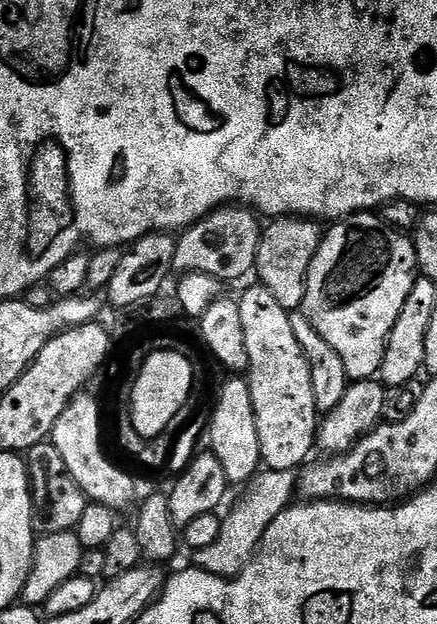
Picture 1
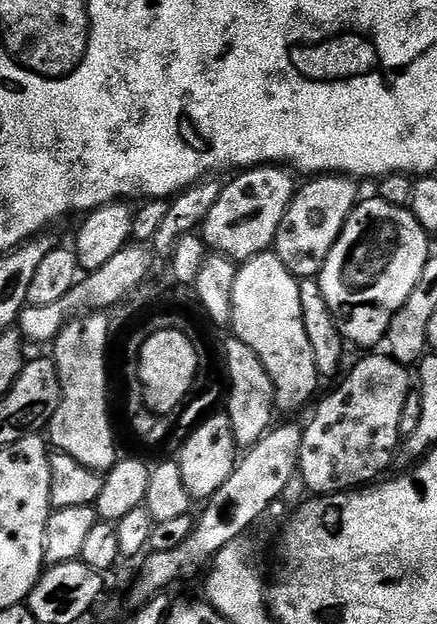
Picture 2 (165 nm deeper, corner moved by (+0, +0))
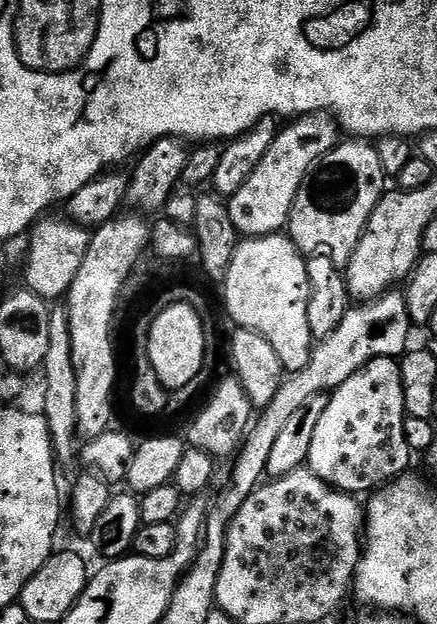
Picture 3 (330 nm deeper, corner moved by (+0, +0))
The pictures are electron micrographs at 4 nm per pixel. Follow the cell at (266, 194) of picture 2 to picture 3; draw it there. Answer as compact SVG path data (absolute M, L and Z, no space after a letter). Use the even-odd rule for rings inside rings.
M311 112L308 116L298 116L291 121L289 128L281 127L276 133L266 158L238 194L227 197L226 203L230 222L234 222L241 237L275 236L287 229L290 210L306 174L311 168L336 145L341 143L342 129L331 115L322 112Z

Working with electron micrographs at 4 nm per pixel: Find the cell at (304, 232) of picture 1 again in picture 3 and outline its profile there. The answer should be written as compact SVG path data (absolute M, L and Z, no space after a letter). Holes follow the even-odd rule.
M348 138L324 155L306 174L292 203L286 235L305 257L328 256L337 266L346 266L370 222L370 214L378 206L386 191L386 177L382 162L378 162L375 143L364 138Z

